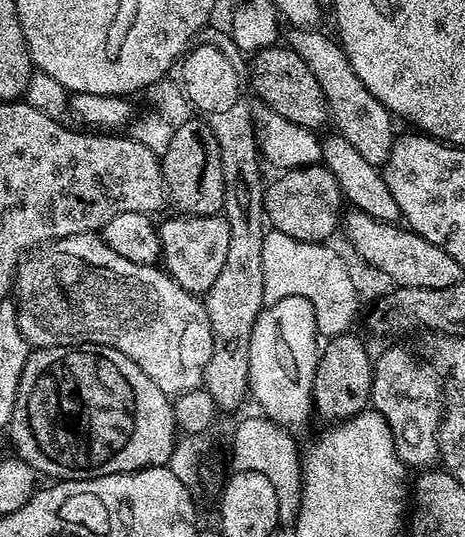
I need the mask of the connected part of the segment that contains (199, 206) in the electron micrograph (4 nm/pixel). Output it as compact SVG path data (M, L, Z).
M201 118L186 120L172 131L172 142L168 142L168 150L161 153L162 177L166 183L168 200L175 204L179 213L188 216L217 216L224 206L224 170L220 170L220 146L216 142L216 134Z

